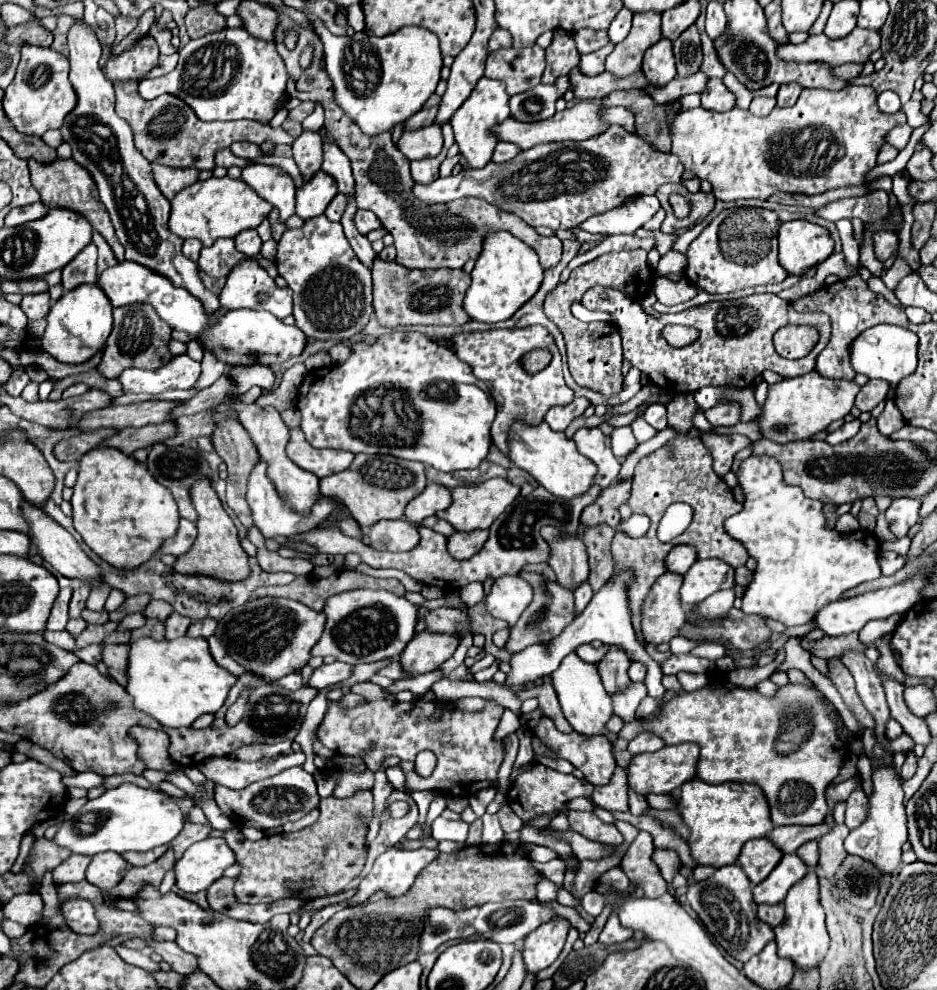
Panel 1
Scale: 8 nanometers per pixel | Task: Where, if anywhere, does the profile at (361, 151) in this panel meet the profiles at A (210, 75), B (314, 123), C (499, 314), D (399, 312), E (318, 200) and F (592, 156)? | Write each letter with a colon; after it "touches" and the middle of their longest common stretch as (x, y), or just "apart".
A: touches (284, 64)
B: touches (324, 110)
C: touches (514, 236)
D: touches (427, 268)
E: apart
F: touches (475, 197)

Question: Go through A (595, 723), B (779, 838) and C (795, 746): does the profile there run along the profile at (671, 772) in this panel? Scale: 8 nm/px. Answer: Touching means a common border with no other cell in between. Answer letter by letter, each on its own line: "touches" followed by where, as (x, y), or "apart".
A: apart
B: apart
C: touches (698, 755)

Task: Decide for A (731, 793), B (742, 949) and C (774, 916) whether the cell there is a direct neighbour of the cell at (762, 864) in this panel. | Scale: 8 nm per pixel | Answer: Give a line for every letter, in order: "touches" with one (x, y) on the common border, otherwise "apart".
A: touches (747, 842)
B: touches (745, 873)
C: apart

